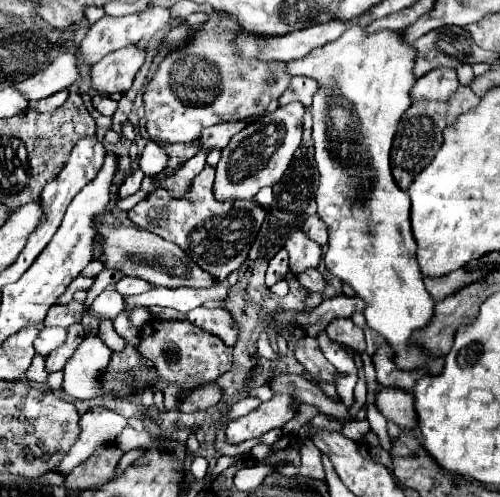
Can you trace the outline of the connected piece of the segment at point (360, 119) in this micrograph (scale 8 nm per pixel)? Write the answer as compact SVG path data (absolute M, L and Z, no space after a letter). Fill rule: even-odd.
M359 26L349 28L341 38L321 46L319 50L309 52L301 60L293 60L287 66L287 72L293 76L307 76L319 82L325 88L325 110L311 110L313 116L313 142L315 142L315 162L319 170L319 188L317 188L317 214L327 224L329 230L329 248L325 254L327 270L337 276L341 282L349 284L359 298L365 300L365 318L367 326L385 338L385 342L395 352L397 368L417 370L425 368L429 376L441 374L443 358L425 358L419 346L411 346L411 336L415 330L425 328L435 310L433 296L425 290L423 274L417 264L417 242L411 234L409 222L409 194L403 192L391 174L389 152L391 142L399 124L401 114L411 104L411 88L417 82L413 74L413 62L417 50L413 44L405 42L403 32L399 30L379 30L367 34ZM333 96L341 96L341 104L333 104ZM349 168L363 168L371 176L359 178L349 174Z

